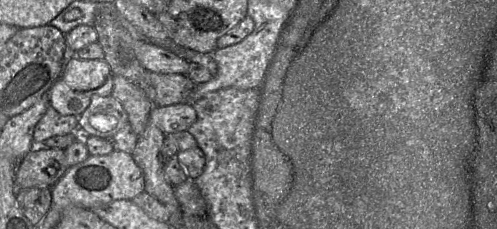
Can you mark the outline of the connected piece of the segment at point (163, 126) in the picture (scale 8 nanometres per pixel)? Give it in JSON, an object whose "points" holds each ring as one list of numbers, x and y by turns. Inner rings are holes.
{"points":[[188,103,155,106,151,120,167,135,187,131,197,120,197,112]]}

